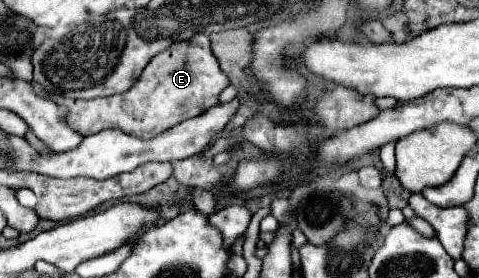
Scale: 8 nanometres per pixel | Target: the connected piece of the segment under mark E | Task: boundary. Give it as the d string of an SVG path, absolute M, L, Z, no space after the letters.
M197 33L189 41L177 41L175 45L167 47L163 53L155 55L153 61L143 69L139 81L135 81L133 89L123 95L109 95L99 99L67 99L67 97L53 97L57 103L67 105L69 115L67 121L75 125L75 129L83 131L85 135L99 133L103 129L121 129L129 135L151 139L179 121L197 117L213 107L219 99L219 93L229 85L227 75L221 71L213 51L209 37Z

